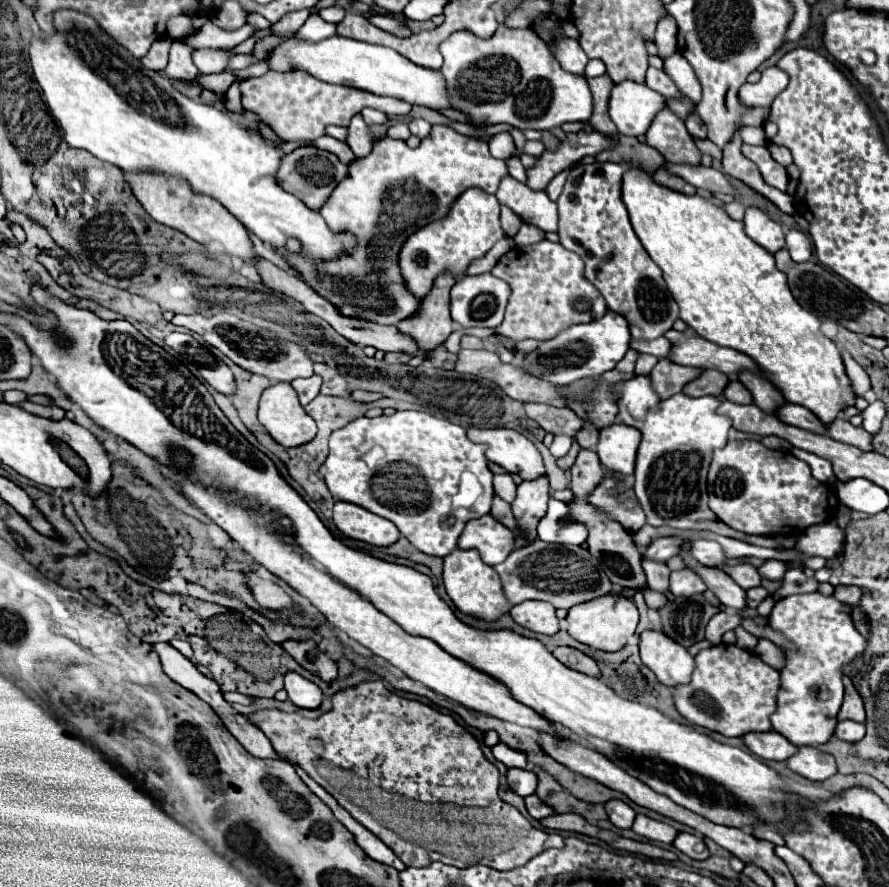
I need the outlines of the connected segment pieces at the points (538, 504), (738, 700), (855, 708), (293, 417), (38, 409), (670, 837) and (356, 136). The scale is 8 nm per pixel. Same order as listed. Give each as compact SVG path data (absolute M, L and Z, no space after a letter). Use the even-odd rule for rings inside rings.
M537 478L533 482L523 482L517 486L517 498L511 502L511 510L517 520L515 548L527 546L527 542L537 540L537 524L547 514L547 500L549 500L547 478Z
M719 644L695 656L695 672L687 686L673 690L675 706L691 724L719 732L727 738L741 738L749 732L769 732L769 716L775 712L779 672L767 666L755 652L735 644Z
M843 676L843 686L845 686L845 700L839 712L839 720L855 720L855 722L865 722L865 708L859 692L855 690L853 682Z
M275 384L267 388L259 404L259 422L275 442L287 448L303 446L317 434L315 420L303 410L291 384Z
M19 402L19 408L27 410L29 414L41 416L41 418L49 418L49 420L63 420L65 412L59 406L41 406L41 404L33 404L33 402Z
M639 814L633 822L633 828L631 828L635 834L639 836L645 836L649 840L655 840L655 842L663 842L663 844L671 844L677 836L677 830L671 828L669 824L665 822L659 822L659 820L651 820L643 814Z
M355 116L349 124L349 134L347 134L347 144L351 146L351 150L355 152L357 158L367 156L373 148L373 132L367 128L367 124L363 122L361 116Z

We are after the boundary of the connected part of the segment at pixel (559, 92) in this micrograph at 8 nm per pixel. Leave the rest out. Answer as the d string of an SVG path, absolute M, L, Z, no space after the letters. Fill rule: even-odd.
M499 24L499 30L489 40L481 40L469 32L455 32L439 46L439 52L443 56L441 74L447 82L451 108L463 112L469 118L469 124L477 128L509 124L519 130L551 130L563 122L587 122L591 118L593 96L587 78L567 74L559 62L555 62L547 44L531 30L509 30Z

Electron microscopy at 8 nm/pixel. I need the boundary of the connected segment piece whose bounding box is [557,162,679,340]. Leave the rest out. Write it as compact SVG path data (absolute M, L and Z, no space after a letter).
M593 162L592 164L578 165L569 170L567 182L565 182L563 192L561 192L559 200L557 200L557 206L559 206L559 230L557 230L557 234L559 234L559 242L561 242L567 250L579 254L579 258L585 262L585 278L601 292L601 296L605 298L609 310L615 310L615 314L623 314L623 318L627 318L627 322L629 322L629 326L631 326L631 338L637 340L637 338L659 338L659 336L663 336L667 330L673 328L673 322L679 318L679 310L677 310L677 304L675 304L669 288L665 286L665 280L663 280L663 276L661 276L659 266L649 258L649 254L647 254L647 250L643 248L643 244L639 242L637 234L633 234L633 226L631 226L631 222L629 222L629 214L627 214L627 208L625 208L623 198L621 198L621 178L623 178L623 174L625 174L627 170L633 170L633 168L643 170L643 172L649 172L647 168L643 168L641 164L635 164L635 162Z

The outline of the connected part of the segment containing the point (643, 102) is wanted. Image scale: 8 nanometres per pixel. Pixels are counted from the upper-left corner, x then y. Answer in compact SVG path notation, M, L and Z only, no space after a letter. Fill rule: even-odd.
M627 80L613 86L609 94L609 116L621 134L641 136L663 108L663 102L665 98L647 84Z

